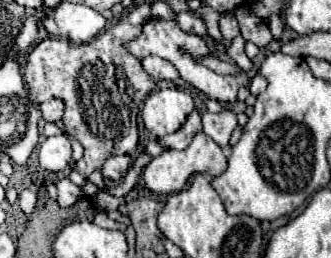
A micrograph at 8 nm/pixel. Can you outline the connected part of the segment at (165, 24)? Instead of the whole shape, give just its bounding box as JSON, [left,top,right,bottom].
[125,19,239,103]

